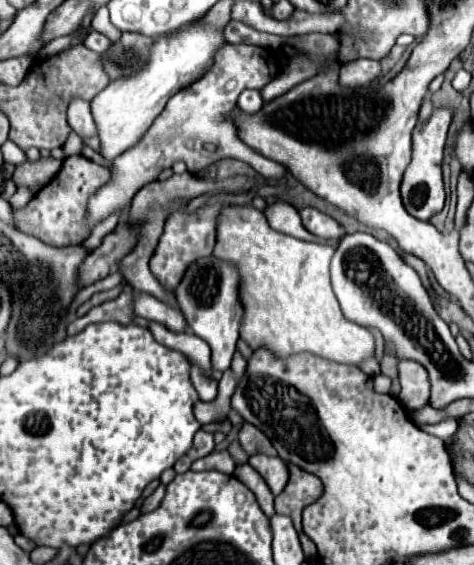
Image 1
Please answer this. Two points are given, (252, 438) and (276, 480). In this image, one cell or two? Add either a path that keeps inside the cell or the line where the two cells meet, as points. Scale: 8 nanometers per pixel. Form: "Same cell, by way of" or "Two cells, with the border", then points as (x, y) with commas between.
Two cells, with the border (249, 457), (261, 453), (269, 457), (276, 457), (277, 455)

